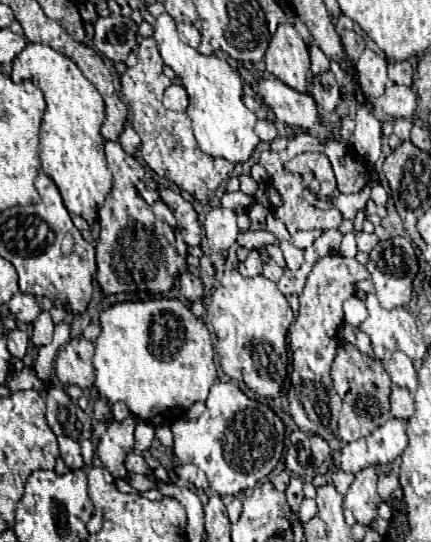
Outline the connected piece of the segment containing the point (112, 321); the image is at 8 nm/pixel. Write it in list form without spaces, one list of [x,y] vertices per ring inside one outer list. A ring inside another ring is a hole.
[[[147,299],[147,301],[123,301],[123,303],[115,303],[107,309],[101,311],[99,315],[99,321],[101,321],[101,333],[95,341],[95,357],[93,357],[93,365],[95,365],[95,387],[99,389],[99,395],[105,395],[111,403],[115,401],[123,401],[127,403],[127,407],[131,409],[133,415],[137,415],[141,421],[157,427],[157,425],[171,425],[175,423],[177,419],[181,419],[187,409],[197,403],[197,401],[205,401],[207,399],[207,393],[209,393],[209,387],[217,381],[217,371],[215,371],[215,365],[213,365],[213,343],[211,343],[211,333],[207,331],[205,323],[201,319],[197,319],[191,309],[181,303],[179,299]]]

